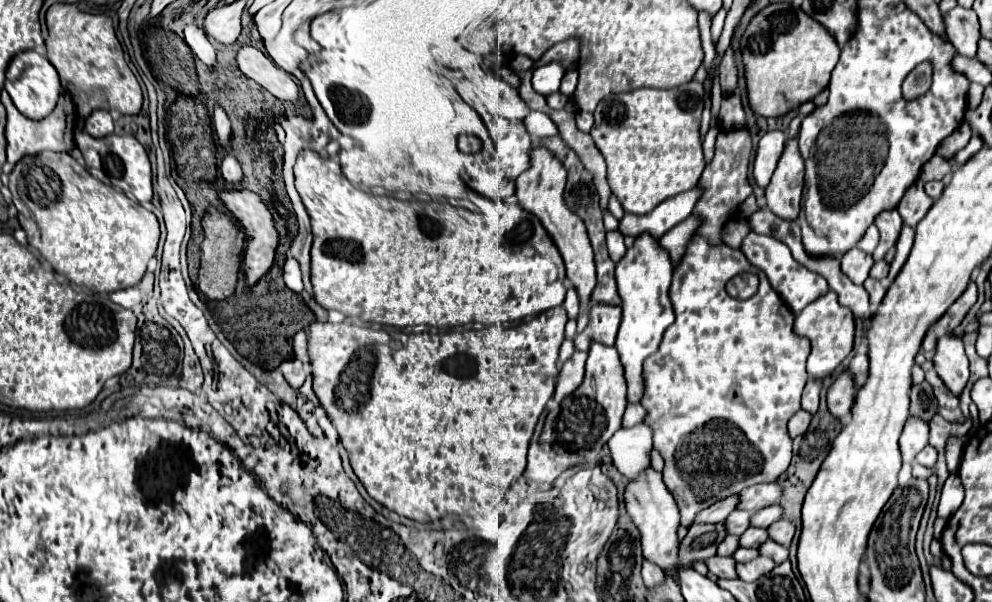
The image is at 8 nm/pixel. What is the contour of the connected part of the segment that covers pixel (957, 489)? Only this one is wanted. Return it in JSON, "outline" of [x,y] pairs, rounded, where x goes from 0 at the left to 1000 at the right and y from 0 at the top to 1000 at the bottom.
{"outline":[[[960,786],[950,809],[946,842],[968,842],[970,829],[972,829],[972,809],[968,802],[968,792],[964,786]]]}

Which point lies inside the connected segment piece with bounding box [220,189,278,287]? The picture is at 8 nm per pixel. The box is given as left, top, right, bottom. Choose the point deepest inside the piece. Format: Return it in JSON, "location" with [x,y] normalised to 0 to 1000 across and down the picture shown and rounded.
{"location":[247,342]}

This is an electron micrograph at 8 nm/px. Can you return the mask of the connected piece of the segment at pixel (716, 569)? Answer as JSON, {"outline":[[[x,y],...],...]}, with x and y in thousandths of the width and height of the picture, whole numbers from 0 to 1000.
{"outline":[[[716,925],[714,932],[712,932],[712,939],[714,939],[714,945],[716,945],[716,952],[720,955],[720,958],[726,958],[726,962],[742,962],[744,958],[744,952],[740,949],[740,942],[742,942],[742,932],[740,929],[726,929],[726,925]]]}

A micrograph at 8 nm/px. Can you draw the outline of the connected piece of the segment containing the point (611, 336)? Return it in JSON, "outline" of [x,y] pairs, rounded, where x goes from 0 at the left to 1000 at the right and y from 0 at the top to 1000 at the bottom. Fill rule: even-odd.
{"outline":[[[599,507],[595,513],[595,533],[591,547],[579,561],[580,580],[593,583],[595,570],[611,570],[613,576],[617,576],[625,540],[625,520],[625,510]]]}

